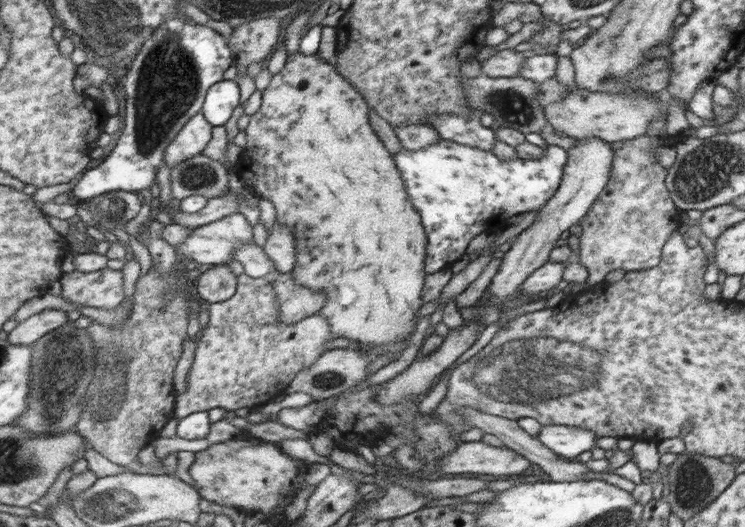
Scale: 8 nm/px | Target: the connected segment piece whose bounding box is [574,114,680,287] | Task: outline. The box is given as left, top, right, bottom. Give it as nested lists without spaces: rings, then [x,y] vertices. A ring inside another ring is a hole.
[[[664,114],[652,121],[652,124],[648,125],[647,132],[644,132],[641,137],[622,141],[621,148],[615,151],[615,156],[612,158],[612,172],[609,173],[603,192],[592,202],[592,208],[576,224],[581,228],[581,234],[577,236],[579,249],[574,259],[586,268],[588,275],[585,284],[589,287],[604,283],[603,277],[611,270],[652,269],[660,262],[665,241],[672,236],[672,233],[675,233],[678,211],[669,190],[665,190],[663,186],[663,178],[666,178],[665,174],[668,174],[667,169],[659,166],[655,158],[651,158],[653,152],[647,152],[649,146],[675,145],[679,142],[678,136],[666,134],[665,117]]]

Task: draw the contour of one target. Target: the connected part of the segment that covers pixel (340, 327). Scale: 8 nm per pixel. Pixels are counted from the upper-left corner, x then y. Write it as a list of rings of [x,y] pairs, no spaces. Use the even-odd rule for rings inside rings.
[[[298,50],[286,55],[281,70],[271,76],[269,85],[261,94],[259,110],[250,116],[250,122],[245,129],[247,140],[245,158],[241,158],[241,166],[237,166],[237,170],[241,170],[240,178],[245,186],[251,186],[254,191],[259,193],[260,198],[266,198],[273,204],[277,224],[287,226],[287,228],[299,226],[295,236],[296,264],[290,273],[298,285],[325,293],[324,305],[318,310],[318,313],[326,319],[334,336],[356,342],[358,344],[357,351],[367,353],[371,359],[379,357],[383,353],[388,357],[398,358],[406,346],[407,339],[414,332],[417,320],[419,320],[419,317],[415,317],[415,312],[423,304],[420,292],[425,275],[427,275],[423,272],[426,238],[419,220],[419,213],[412,207],[404,179],[401,178],[400,170],[393,162],[390,152],[383,148],[382,142],[379,142],[379,136],[373,134],[371,128],[363,128],[363,126],[367,126],[367,122],[370,122],[367,120],[365,101],[343,76],[339,76],[335,72],[333,65],[317,59],[314,54],[305,56]]]

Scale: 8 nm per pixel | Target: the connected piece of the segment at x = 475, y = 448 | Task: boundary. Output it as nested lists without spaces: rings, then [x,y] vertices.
[[[461,442],[460,446],[447,457],[439,461],[437,470],[442,473],[457,474],[469,472],[469,474],[487,474],[494,477],[521,475],[521,473],[529,468],[531,464],[523,455],[517,454],[516,451],[509,448],[495,448],[485,445],[483,442]]]

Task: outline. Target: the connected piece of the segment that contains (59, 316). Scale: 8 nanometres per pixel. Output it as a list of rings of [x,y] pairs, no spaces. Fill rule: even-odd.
[[[44,309],[18,323],[7,339],[16,345],[35,344],[40,338],[69,323],[67,313],[68,311],[61,309]]]

